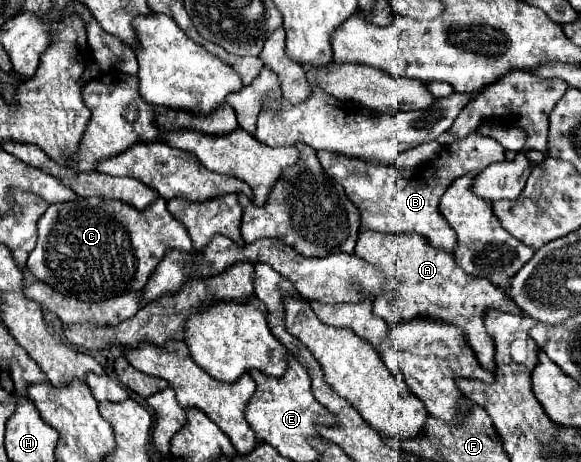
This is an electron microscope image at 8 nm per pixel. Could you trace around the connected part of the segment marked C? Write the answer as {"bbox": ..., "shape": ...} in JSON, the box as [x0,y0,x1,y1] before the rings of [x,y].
{"bbox":[26,198,194,302],"shape":[[[78,198],[78,202],[66,202],[62,206],[48,206],[38,220],[38,242],[30,252],[26,268],[42,282],[58,290],[60,294],[74,296],[84,302],[102,302],[122,296],[126,292],[140,292],[156,266],[170,250],[182,250],[194,254],[190,234],[184,224],[178,222],[168,210],[166,200],[158,198],[148,210],[140,212],[118,200],[104,198]]]}

